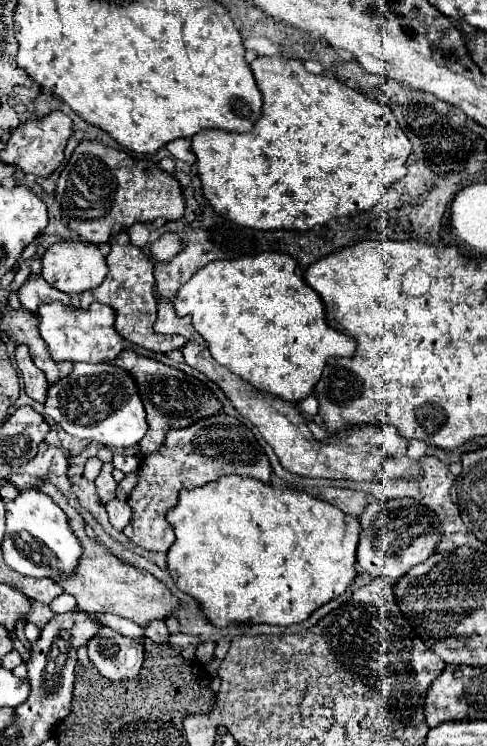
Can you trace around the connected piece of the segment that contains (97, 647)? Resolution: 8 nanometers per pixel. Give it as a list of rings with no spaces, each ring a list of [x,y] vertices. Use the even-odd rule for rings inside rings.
[[[101,627],[89,641],[89,659],[93,667],[111,681],[137,677],[143,665],[143,643],[115,629]]]

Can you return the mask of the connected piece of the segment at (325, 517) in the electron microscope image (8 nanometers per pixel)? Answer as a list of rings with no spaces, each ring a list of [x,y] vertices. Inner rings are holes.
[[[229,475],[209,485],[181,491],[177,507],[167,511],[167,523],[175,533],[175,543],[167,551],[167,569],[177,589],[191,595],[199,603],[203,617],[215,627],[233,623],[301,623],[315,609],[339,597],[357,575],[355,549],[361,531],[357,519],[337,513],[333,505],[325,505],[325,501],[317,501],[305,491],[275,491],[261,481]]]

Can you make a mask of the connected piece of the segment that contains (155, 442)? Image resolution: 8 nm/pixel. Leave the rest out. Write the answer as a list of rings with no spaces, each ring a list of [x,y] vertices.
[[[131,349],[121,351],[117,355],[117,359],[109,361],[109,363],[123,369],[123,371],[127,371],[133,377],[133,381],[139,389],[141,401],[145,405],[149,429],[147,429],[145,437],[139,443],[143,457],[151,451],[157,451],[157,447],[161,447],[161,441],[165,439],[165,433],[169,429],[187,427],[189,423],[199,421],[201,417],[209,417],[209,415],[221,411],[221,403],[217,401],[217,397],[199,379],[195,379],[191,375],[185,375],[183,371],[179,371],[175,367],[163,365],[163,363],[159,363],[155,359],[149,359],[149,357],[141,357]]]

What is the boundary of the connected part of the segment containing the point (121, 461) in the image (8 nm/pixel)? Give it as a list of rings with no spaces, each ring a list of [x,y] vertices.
[[[113,455],[113,465],[127,475],[139,467],[139,459],[133,455]]]

